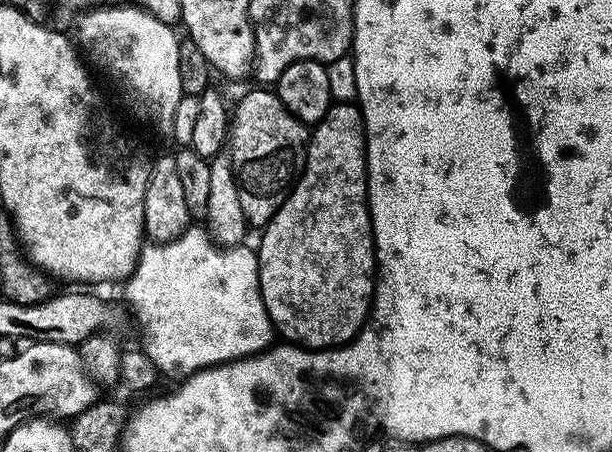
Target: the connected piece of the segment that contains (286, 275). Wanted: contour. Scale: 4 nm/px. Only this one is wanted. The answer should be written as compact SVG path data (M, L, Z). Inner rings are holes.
M334 103L330 110L313 126L306 147L306 166L300 170L300 176L293 182L284 203L276 211L276 215L261 230L262 242L256 245L258 254L258 274L260 275L260 295L264 299L264 307L270 316L275 330L282 333L287 342L303 349L333 349L347 345L358 336L365 325L374 303L374 287L376 284L376 262L374 259L374 232L370 222L370 207L366 200L366 128L362 122L362 111L354 103Z

